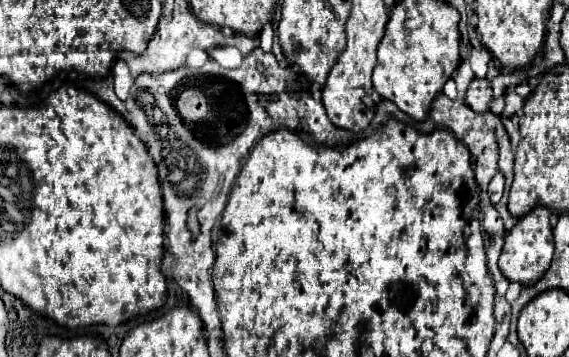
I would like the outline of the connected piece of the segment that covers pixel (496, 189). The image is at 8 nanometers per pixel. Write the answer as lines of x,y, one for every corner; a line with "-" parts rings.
498,172
498,174
492,178
490,186
488,186
488,194
490,194
490,202
492,202
492,204
498,204
498,202
500,202
502,190
504,190
504,176

